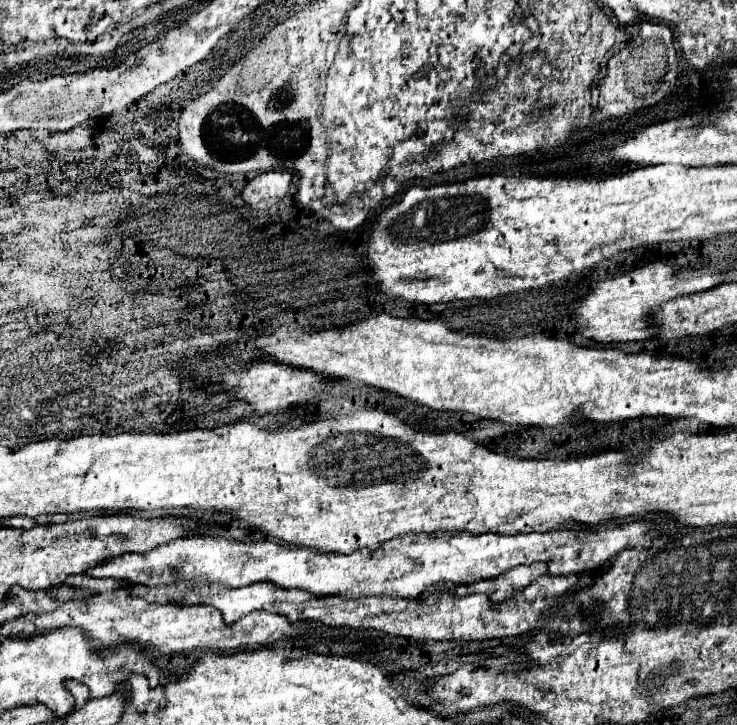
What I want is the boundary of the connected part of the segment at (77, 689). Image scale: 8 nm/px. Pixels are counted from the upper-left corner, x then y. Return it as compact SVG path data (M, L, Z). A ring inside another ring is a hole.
M66 682L66 686L74 694L74 698L76 698L76 708L82 708L88 702L88 690L86 690L86 686L80 684L80 682Z

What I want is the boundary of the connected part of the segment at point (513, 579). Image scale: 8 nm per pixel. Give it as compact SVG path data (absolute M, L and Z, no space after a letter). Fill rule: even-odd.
M534 562L530 566L518 566L512 568L510 572L502 574L496 582L494 594L492 594L492 602L504 602L506 598L510 598L510 594L518 594L518 590L524 590L534 578L548 574L546 564L544 562Z

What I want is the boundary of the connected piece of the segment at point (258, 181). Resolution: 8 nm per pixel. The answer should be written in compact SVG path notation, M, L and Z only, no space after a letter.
M284 170L264 172L248 182L242 198L254 210L266 210L266 208L278 204L284 196L288 196L290 182L292 182L290 172L284 172Z

